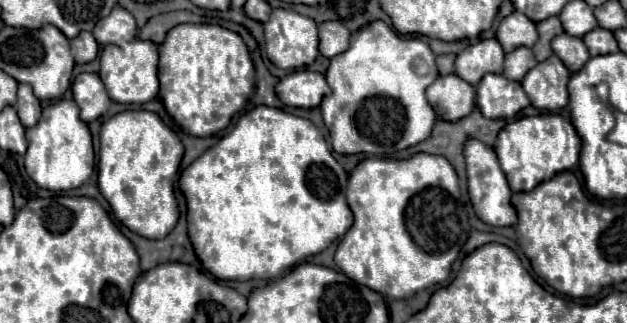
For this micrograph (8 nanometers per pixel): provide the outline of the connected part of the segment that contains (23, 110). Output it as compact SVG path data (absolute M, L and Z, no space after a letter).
M20 84L20 86L18 86L16 112L18 112L20 122L24 124L24 128L30 128L30 126L36 124L36 120L40 118L42 106L40 106L40 100L32 94L32 86L30 86L30 84Z

